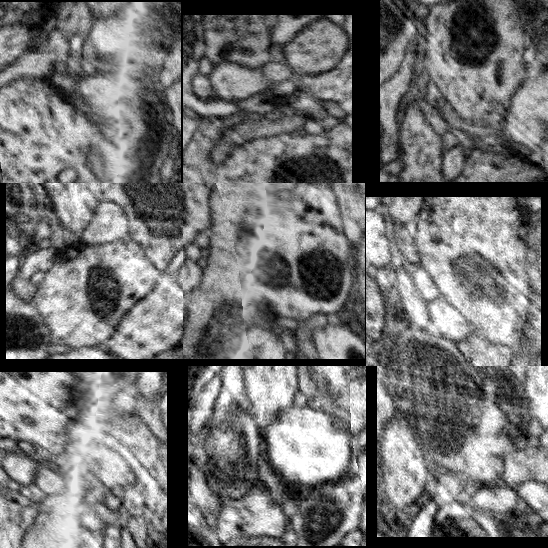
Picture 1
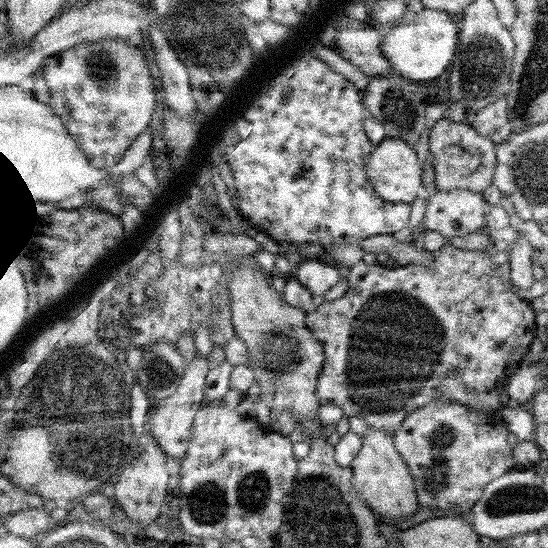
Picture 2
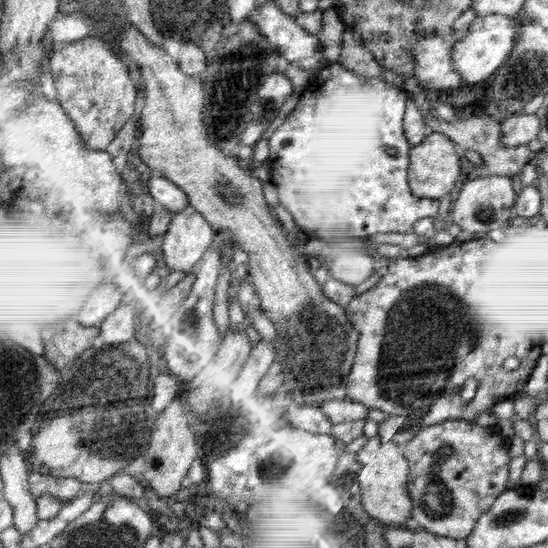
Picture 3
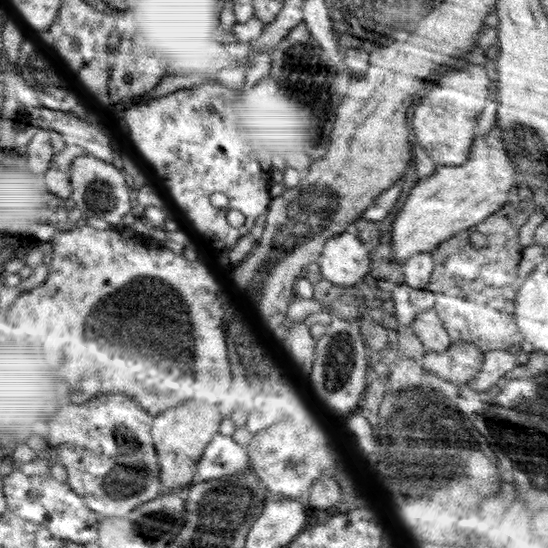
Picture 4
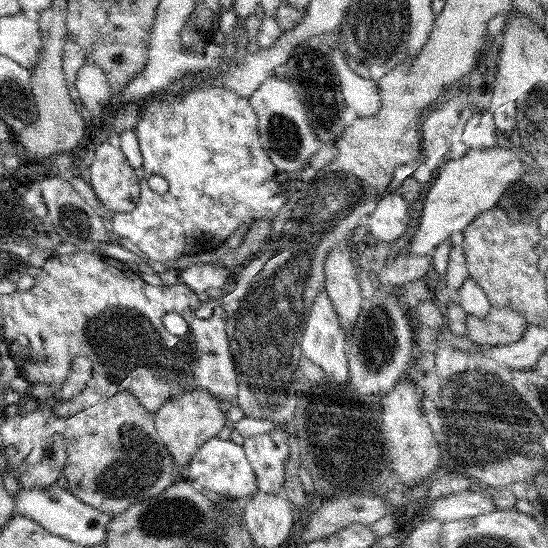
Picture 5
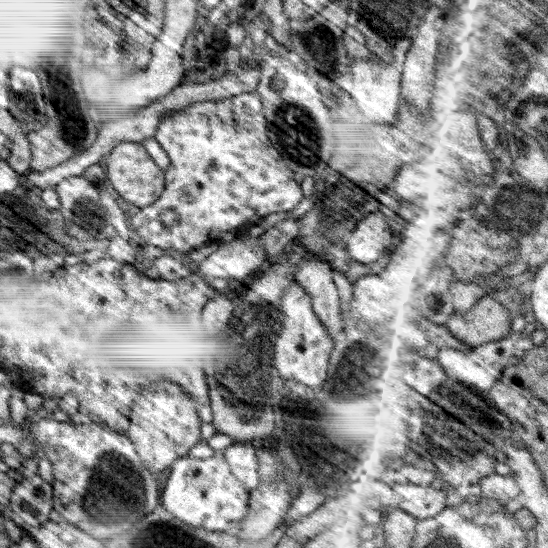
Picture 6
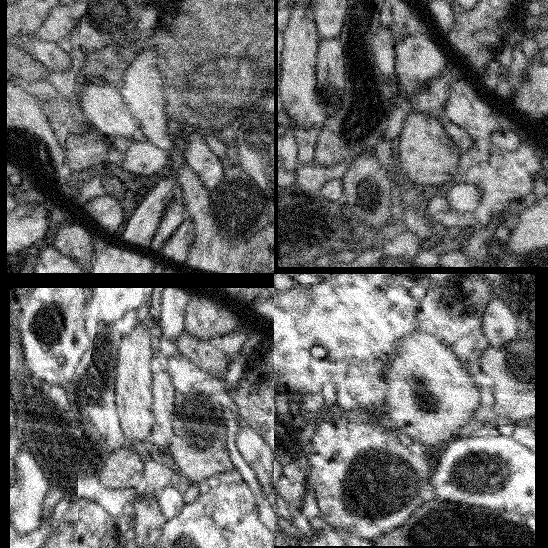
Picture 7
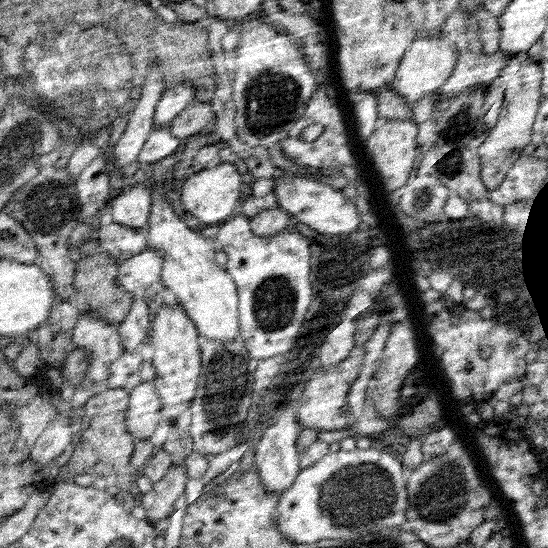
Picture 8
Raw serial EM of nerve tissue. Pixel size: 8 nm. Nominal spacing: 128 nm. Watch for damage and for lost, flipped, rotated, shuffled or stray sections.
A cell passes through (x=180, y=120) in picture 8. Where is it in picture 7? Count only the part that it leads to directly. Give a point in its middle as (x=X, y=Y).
(x=81, y=149)

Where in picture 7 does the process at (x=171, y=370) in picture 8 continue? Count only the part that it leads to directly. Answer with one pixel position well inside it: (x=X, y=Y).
(x=135, y=372)

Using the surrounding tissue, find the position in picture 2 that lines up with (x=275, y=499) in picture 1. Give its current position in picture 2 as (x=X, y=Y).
(x=439, y=95)

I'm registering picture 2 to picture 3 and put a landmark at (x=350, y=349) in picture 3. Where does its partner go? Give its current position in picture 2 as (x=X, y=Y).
(x=316, y=354)

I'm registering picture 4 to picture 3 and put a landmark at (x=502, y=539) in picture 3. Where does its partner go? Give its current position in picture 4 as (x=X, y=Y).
(x=54, y=515)

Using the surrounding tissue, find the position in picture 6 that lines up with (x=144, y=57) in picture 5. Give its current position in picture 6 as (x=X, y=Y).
(x=155, y=64)

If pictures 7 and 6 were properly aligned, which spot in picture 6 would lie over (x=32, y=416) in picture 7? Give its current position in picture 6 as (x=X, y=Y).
(x=281, y=410)

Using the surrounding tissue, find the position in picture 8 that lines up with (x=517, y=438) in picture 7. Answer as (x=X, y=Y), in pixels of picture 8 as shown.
(x=324, y=455)

